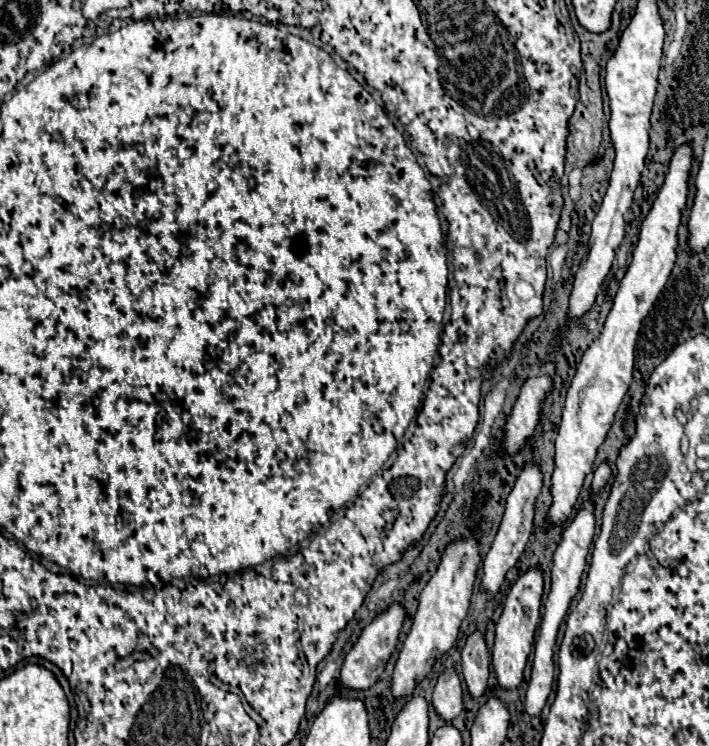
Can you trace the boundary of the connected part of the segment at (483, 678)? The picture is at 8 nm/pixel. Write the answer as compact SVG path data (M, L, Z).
M476 629L462 647L462 671L472 697L480 697L484 693L488 681L488 665L490 651L484 633Z

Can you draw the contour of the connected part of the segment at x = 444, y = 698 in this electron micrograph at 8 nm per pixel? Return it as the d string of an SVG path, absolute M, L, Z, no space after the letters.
M446 669L444 673L440 673L436 687L434 687L432 703L446 723L450 723L456 715L460 715L460 711L462 711L462 683L460 683L456 669Z

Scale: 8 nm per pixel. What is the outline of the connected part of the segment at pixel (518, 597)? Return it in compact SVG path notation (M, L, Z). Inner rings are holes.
M530 567L516 579L516 583L506 595L502 615L496 623L496 639L494 639L494 649L492 649L492 665L498 675L498 683L502 687L514 689L522 681L522 673L524 673L524 667L526 667L526 661L534 643L534 631L540 623L542 593L544 593L542 571L540 567Z

